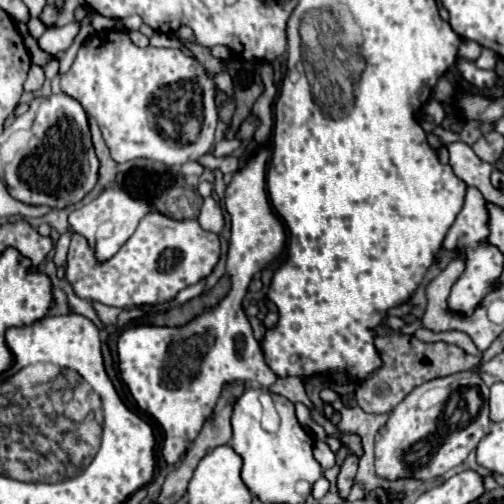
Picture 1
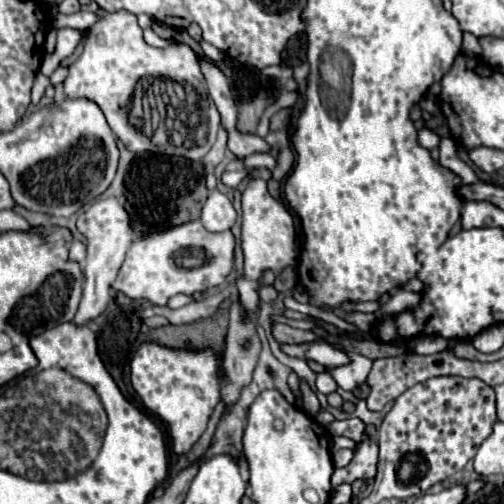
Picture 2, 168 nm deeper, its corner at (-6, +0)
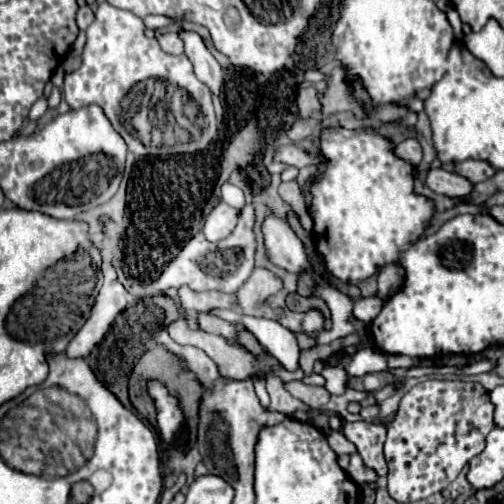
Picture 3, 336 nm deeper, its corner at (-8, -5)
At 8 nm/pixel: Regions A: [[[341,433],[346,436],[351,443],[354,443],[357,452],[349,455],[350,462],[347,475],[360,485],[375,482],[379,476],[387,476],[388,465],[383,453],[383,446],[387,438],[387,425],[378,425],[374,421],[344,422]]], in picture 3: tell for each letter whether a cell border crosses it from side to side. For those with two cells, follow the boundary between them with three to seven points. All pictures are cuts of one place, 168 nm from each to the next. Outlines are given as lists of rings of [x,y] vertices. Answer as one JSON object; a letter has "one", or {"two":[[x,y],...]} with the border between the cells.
{"A":{"two":[[357,451],[362,461],[378,476]]}}

